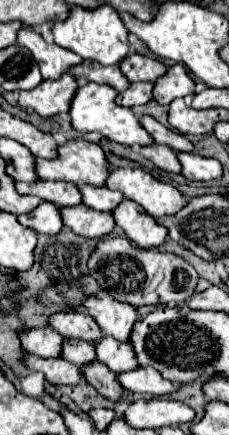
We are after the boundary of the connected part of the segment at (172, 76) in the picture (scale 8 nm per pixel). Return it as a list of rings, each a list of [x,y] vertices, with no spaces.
[[[182,64],[168,68],[168,72],[156,80],[154,84],[154,100],[162,106],[168,106],[174,98],[184,98],[188,94],[196,94],[196,82],[188,76]]]

